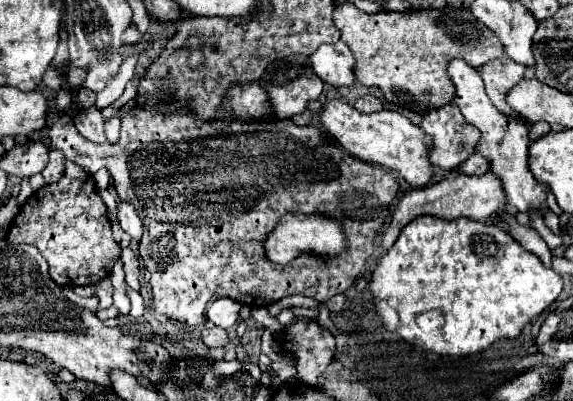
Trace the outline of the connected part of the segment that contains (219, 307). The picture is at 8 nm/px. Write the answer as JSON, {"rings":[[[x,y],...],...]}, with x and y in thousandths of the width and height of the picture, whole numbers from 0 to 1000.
{"rings":[[[396,741],[375,746],[361,771],[361,796],[389,820],[400,820],[403,810],[414,805],[417,771],[421,771],[421,756],[407,751],[407,746],[396,746]]]}

